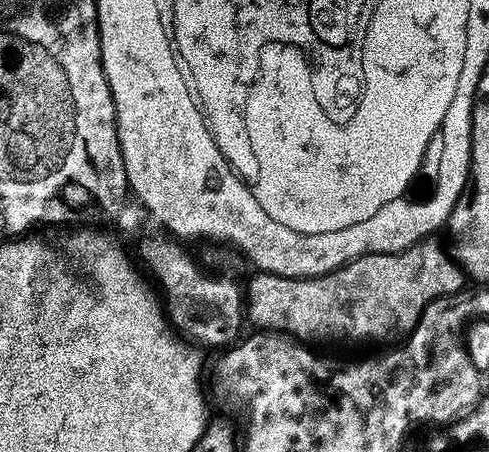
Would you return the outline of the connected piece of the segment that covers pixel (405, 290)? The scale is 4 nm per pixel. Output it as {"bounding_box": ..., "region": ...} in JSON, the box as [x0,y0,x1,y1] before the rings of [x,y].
{"bounding_box":[243,238,467,342],"region":[[[428,238],[420,240],[418,244],[412,244],[410,248],[402,252],[368,252],[366,256],[358,256],[356,260],[350,260],[349,263],[334,267],[324,274],[280,276],[277,273],[254,271],[254,276],[250,278],[249,285],[246,283],[243,288],[244,315],[247,317],[248,323],[250,320],[254,324],[252,326],[254,329],[276,330],[302,342],[314,342],[313,340],[385,340],[389,335],[398,335],[397,337],[400,337],[402,334],[408,334],[413,331],[414,326],[416,326],[423,314],[423,310],[435,297],[453,296],[456,292],[460,292],[466,287],[467,273],[465,268],[459,263],[458,257],[448,248],[449,253],[437,240],[439,239]]]}

